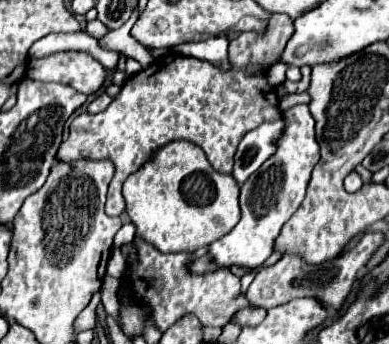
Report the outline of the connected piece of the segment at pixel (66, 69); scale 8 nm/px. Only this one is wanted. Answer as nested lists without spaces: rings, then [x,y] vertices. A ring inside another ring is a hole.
[[[60,51],[42,59],[30,59],[28,77],[36,81],[52,81],[74,87],[84,95],[102,89],[108,71],[84,51]]]

